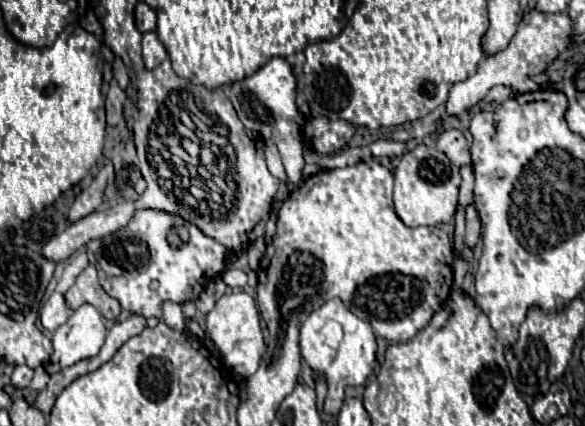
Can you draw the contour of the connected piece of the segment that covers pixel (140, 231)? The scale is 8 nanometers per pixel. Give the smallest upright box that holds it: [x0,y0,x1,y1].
[88,208,228,318]

